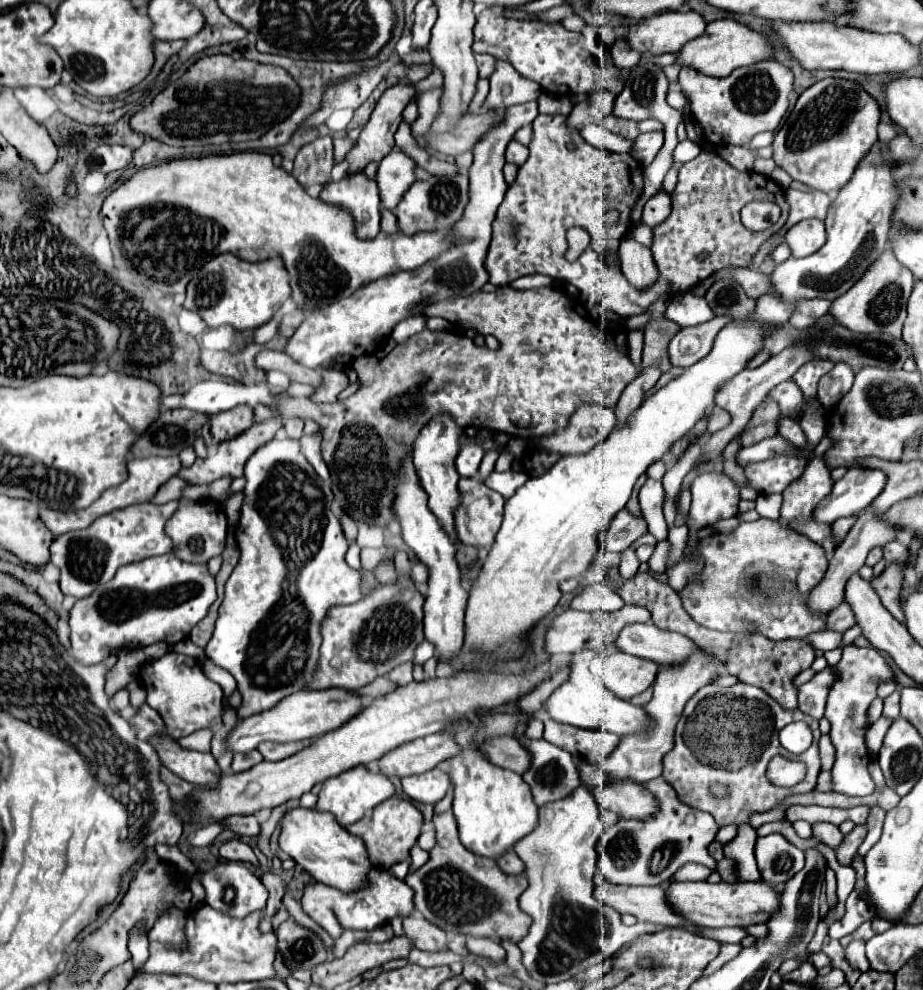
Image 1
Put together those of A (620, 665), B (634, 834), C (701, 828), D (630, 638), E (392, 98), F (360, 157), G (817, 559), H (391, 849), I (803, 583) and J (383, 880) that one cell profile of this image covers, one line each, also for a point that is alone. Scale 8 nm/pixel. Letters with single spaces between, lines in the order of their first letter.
A
B C
D
E F
G I
H
J

